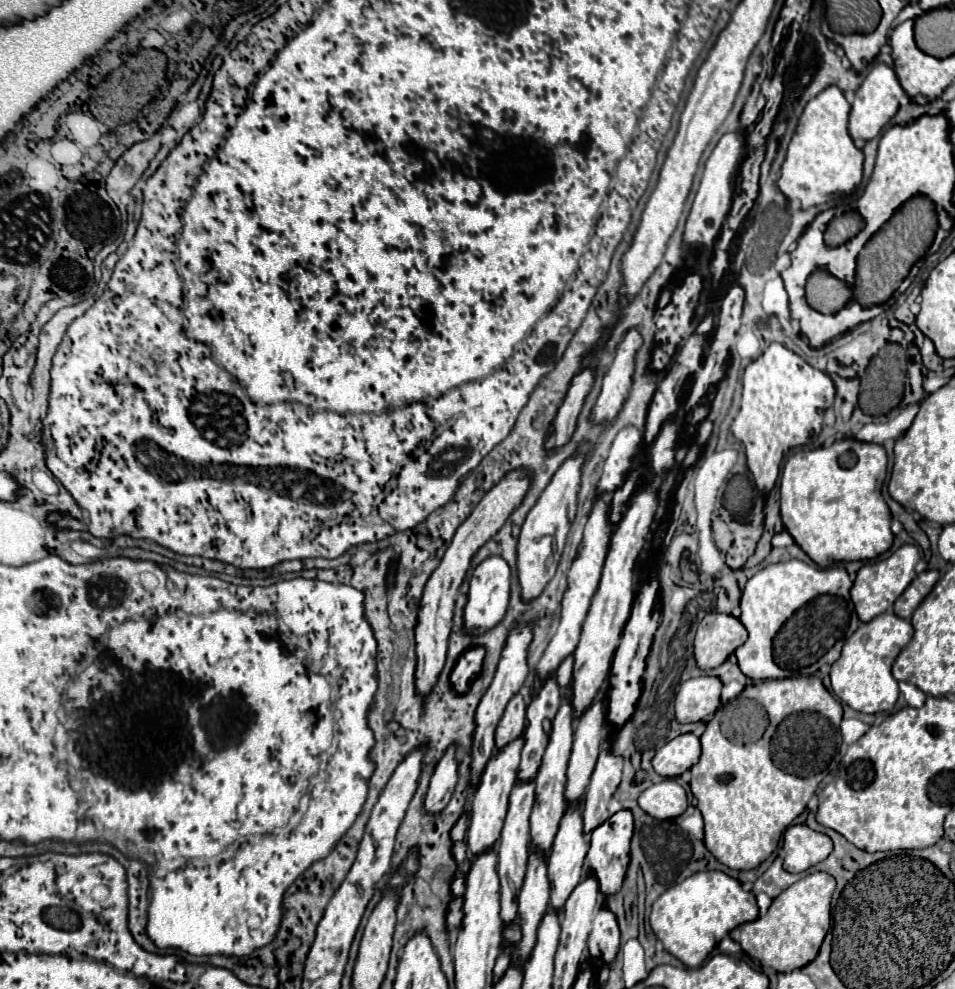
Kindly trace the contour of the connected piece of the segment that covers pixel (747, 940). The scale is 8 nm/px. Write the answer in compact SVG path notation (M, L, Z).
M812 872L786 888L774 898L764 916L754 922L744 922L730 932L746 954L756 958L762 966L770 966L776 972L792 972L810 964L830 928L830 900L836 888L836 880L826 872Z

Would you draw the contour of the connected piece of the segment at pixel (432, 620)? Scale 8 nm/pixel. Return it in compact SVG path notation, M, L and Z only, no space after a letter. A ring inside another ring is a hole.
M512 470L508 472L474 508L474 512L460 524L456 530L452 544L448 546L440 566L430 576L424 596L420 602L420 614L418 614L418 626L416 626L416 656L418 656L418 668L416 668L416 686L420 694L428 694L432 690L440 670L444 668L446 660L446 648L448 648L448 636L454 616L454 604L460 590L460 584L470 572L472 558L478 552L480 546L484 546L508 520L508 516L522 504L526 492L530 488L530 472L528 470Z

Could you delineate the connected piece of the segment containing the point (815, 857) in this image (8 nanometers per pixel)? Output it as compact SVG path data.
M806 824L790 826L784 834L784 868L788 872L804 872L832 852L832 840L826 834L814 832Z

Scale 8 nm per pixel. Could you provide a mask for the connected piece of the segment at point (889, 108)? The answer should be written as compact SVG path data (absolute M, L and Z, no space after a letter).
M880 62L876 64L864 78L864 82L860 84L860 88L856 90L856 98L852 102L852 112L850 112L850 136L856 142L868 142L872 138L876 138L880 134L880 130L884 128L884 124L896 114L900 102L896 98L896 94L904 94L898 76L894 72L892 66Z

